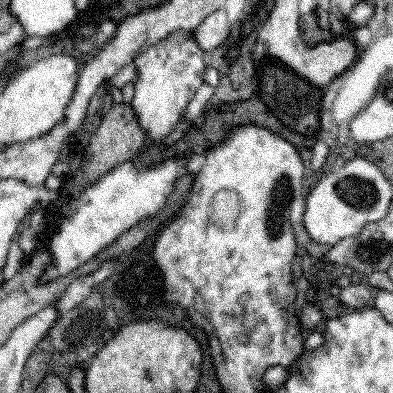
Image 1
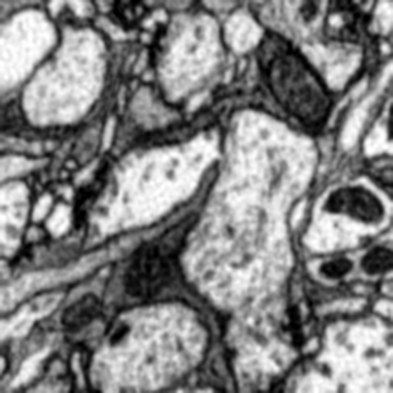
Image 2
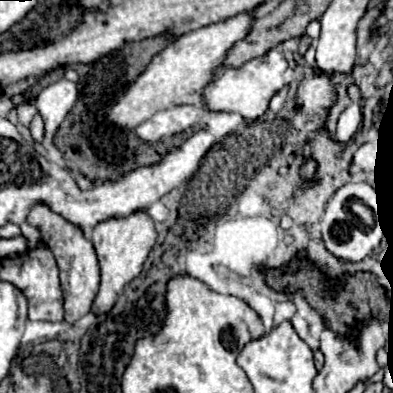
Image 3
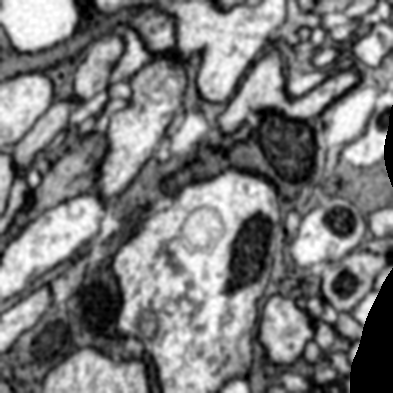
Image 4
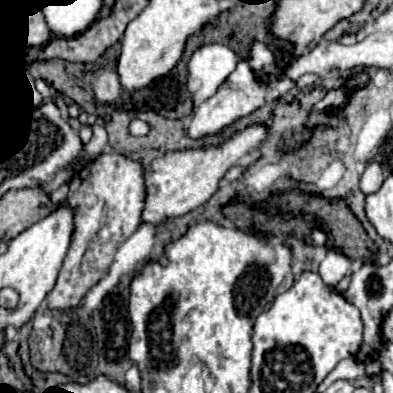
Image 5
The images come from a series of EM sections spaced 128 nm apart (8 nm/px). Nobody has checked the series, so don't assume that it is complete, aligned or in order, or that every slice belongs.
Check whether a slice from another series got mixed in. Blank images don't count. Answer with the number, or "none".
none

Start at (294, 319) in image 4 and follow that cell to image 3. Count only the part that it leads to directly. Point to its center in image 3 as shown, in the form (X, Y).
(280, 367)

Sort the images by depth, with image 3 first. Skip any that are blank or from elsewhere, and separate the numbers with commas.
3, 5, 4, 1, 2

